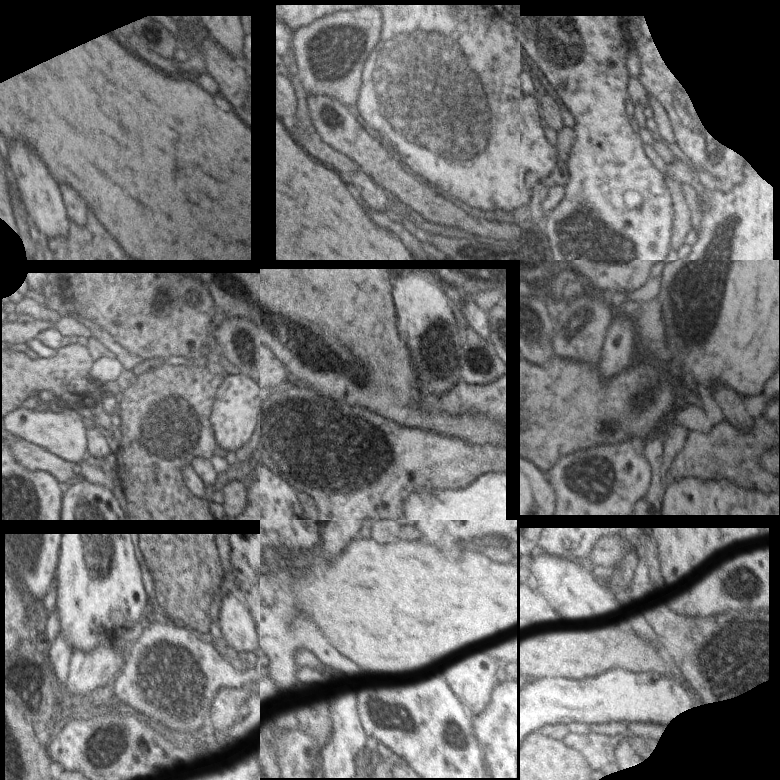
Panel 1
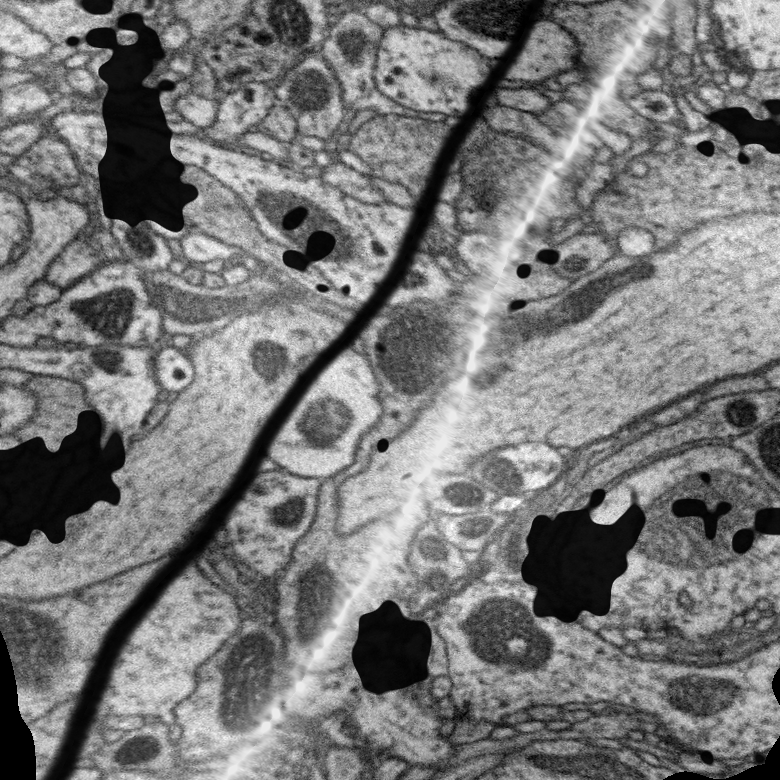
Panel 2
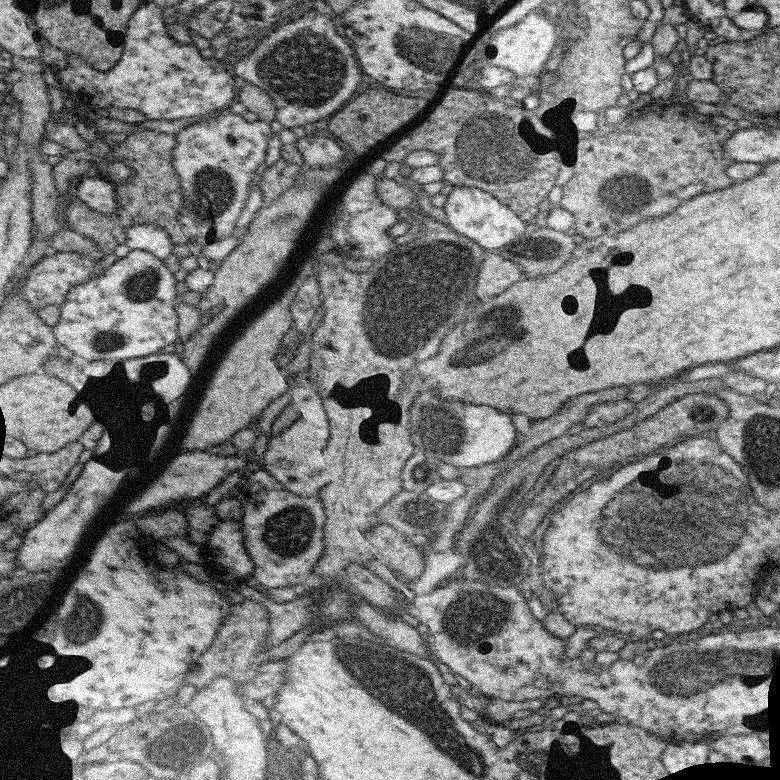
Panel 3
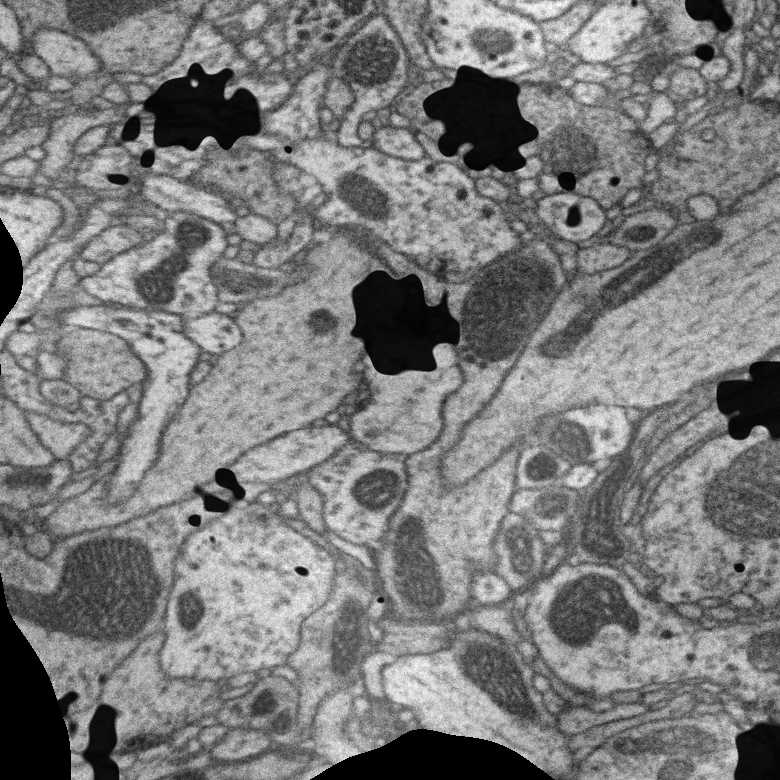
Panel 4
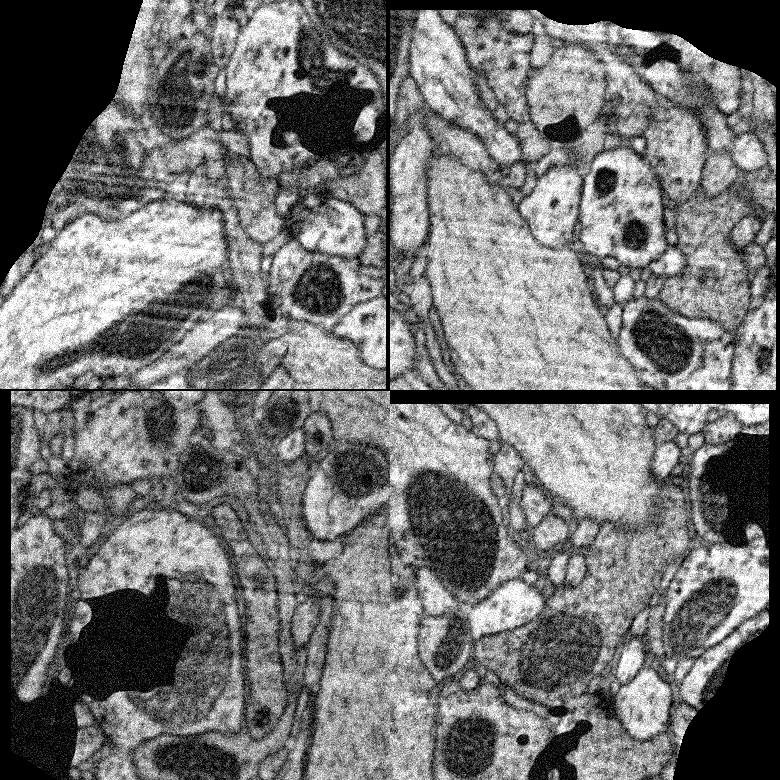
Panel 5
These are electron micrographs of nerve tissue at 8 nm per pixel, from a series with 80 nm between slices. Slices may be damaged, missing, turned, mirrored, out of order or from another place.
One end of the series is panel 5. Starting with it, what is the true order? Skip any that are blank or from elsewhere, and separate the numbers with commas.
5, 3, 1, 4, 2

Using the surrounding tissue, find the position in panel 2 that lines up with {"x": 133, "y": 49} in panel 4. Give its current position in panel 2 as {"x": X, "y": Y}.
{"x": 67, "y": 29}

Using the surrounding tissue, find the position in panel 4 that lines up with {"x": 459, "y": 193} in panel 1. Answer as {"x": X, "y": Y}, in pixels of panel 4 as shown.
{"x": 673, "y": 477}

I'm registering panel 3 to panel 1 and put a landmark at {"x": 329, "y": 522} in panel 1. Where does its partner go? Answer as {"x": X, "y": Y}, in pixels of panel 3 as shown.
{"x": 330, "y": 262}

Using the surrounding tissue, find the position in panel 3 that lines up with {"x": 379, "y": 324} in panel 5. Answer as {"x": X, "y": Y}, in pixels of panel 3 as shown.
{"x": 300, "y": 466}

